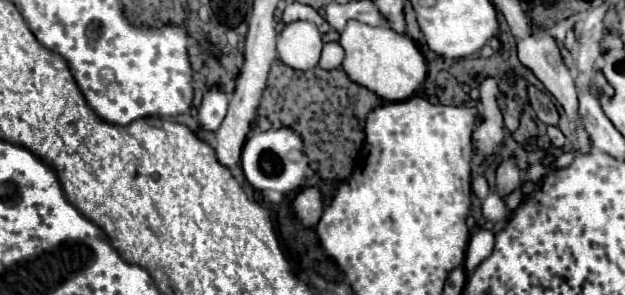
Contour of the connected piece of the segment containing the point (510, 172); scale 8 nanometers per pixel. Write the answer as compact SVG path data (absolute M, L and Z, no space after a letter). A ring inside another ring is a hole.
M514 160L502 162L498 166L496 172L496 182L498 182L498 194L500 196L508 196L510 192L514 192L516 188L520 188L520 168L516 166Z

